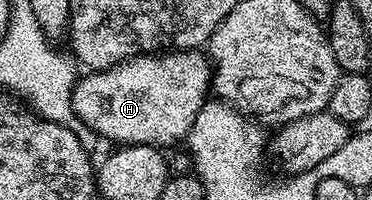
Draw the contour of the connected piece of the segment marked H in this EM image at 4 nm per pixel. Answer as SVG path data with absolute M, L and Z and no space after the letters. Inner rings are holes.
M200 50L170 51L134 55L124 63L117 63L105 71L89 71L73 84L71 106L74 116L81 119L97 135L110 139L113 145L148 143L165 145L176 139L184 140L199 117L199 109L211 95L211 63Z

